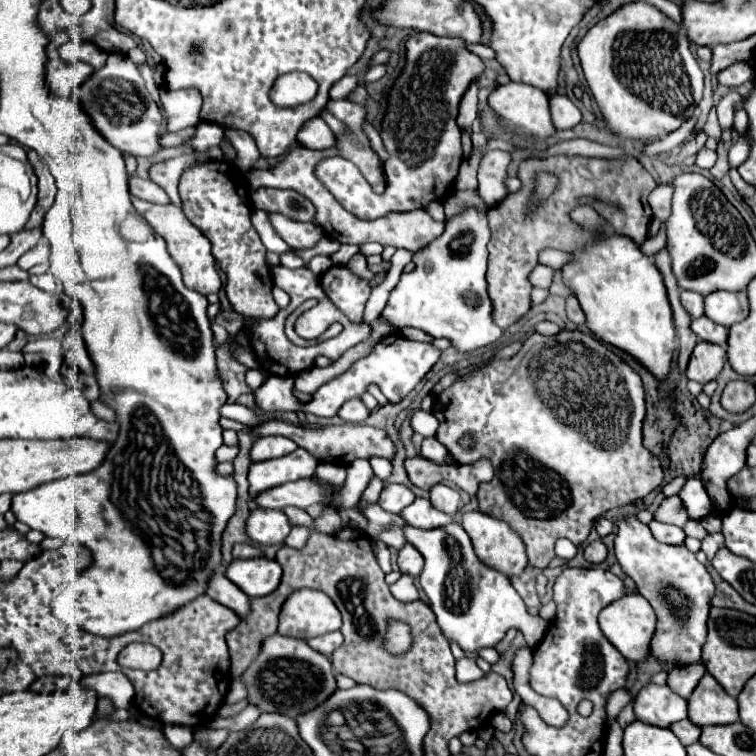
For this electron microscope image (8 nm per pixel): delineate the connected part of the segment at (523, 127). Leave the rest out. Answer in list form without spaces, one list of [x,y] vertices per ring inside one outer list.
[[[515,82],[497,86],[489,96],[489,106],[497,112],[497,116],[503,120],[503,124],[509,130],[517,130],[517,134],[521,134],[525,138],[545,140],[555,132],[551,114],[549,114],[549,96],[543,90],[537,90],[535,86],[515,84]]]

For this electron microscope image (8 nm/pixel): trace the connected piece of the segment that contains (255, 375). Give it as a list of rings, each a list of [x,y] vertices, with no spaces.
[[[255,368],[255,370],[247,370],[247,378],[245,378],[247,386],[251,390],[257,390],[263,382],[265,382],[265,376],[263,376],[263,370],[261,368]]]

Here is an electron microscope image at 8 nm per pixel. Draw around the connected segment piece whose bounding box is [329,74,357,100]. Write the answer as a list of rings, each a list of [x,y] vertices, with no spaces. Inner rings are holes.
[[[347,74],[345,78],[341,78],[341,80],[337,80],[337,82],[333,84],[329,96],[331,96],[333,100],[335,100],[335,98],[345,98],[355,86],[357,86],[357,78],[351,76],[351,74]]]

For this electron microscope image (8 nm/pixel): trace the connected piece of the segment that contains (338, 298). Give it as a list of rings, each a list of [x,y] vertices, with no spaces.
[[[333,266],[321,276],[321,286],[351,322],[363,322],[365,302],[371,294],[369,282],[357,278],[347,266]]]

